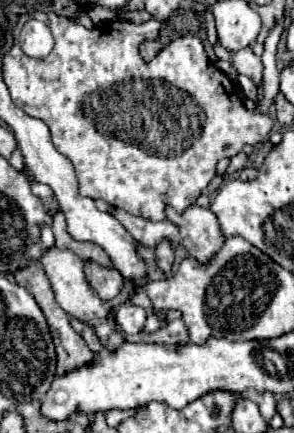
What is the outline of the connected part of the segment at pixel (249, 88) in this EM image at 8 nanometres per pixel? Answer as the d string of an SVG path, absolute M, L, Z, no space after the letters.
M240 75L238 81L240 81L240 87L242 87L244 95L246 95L248 99L252 99L252 101L258 101L258 95L256 95L256 83L254 83L250 77L246 77L246 75Z

